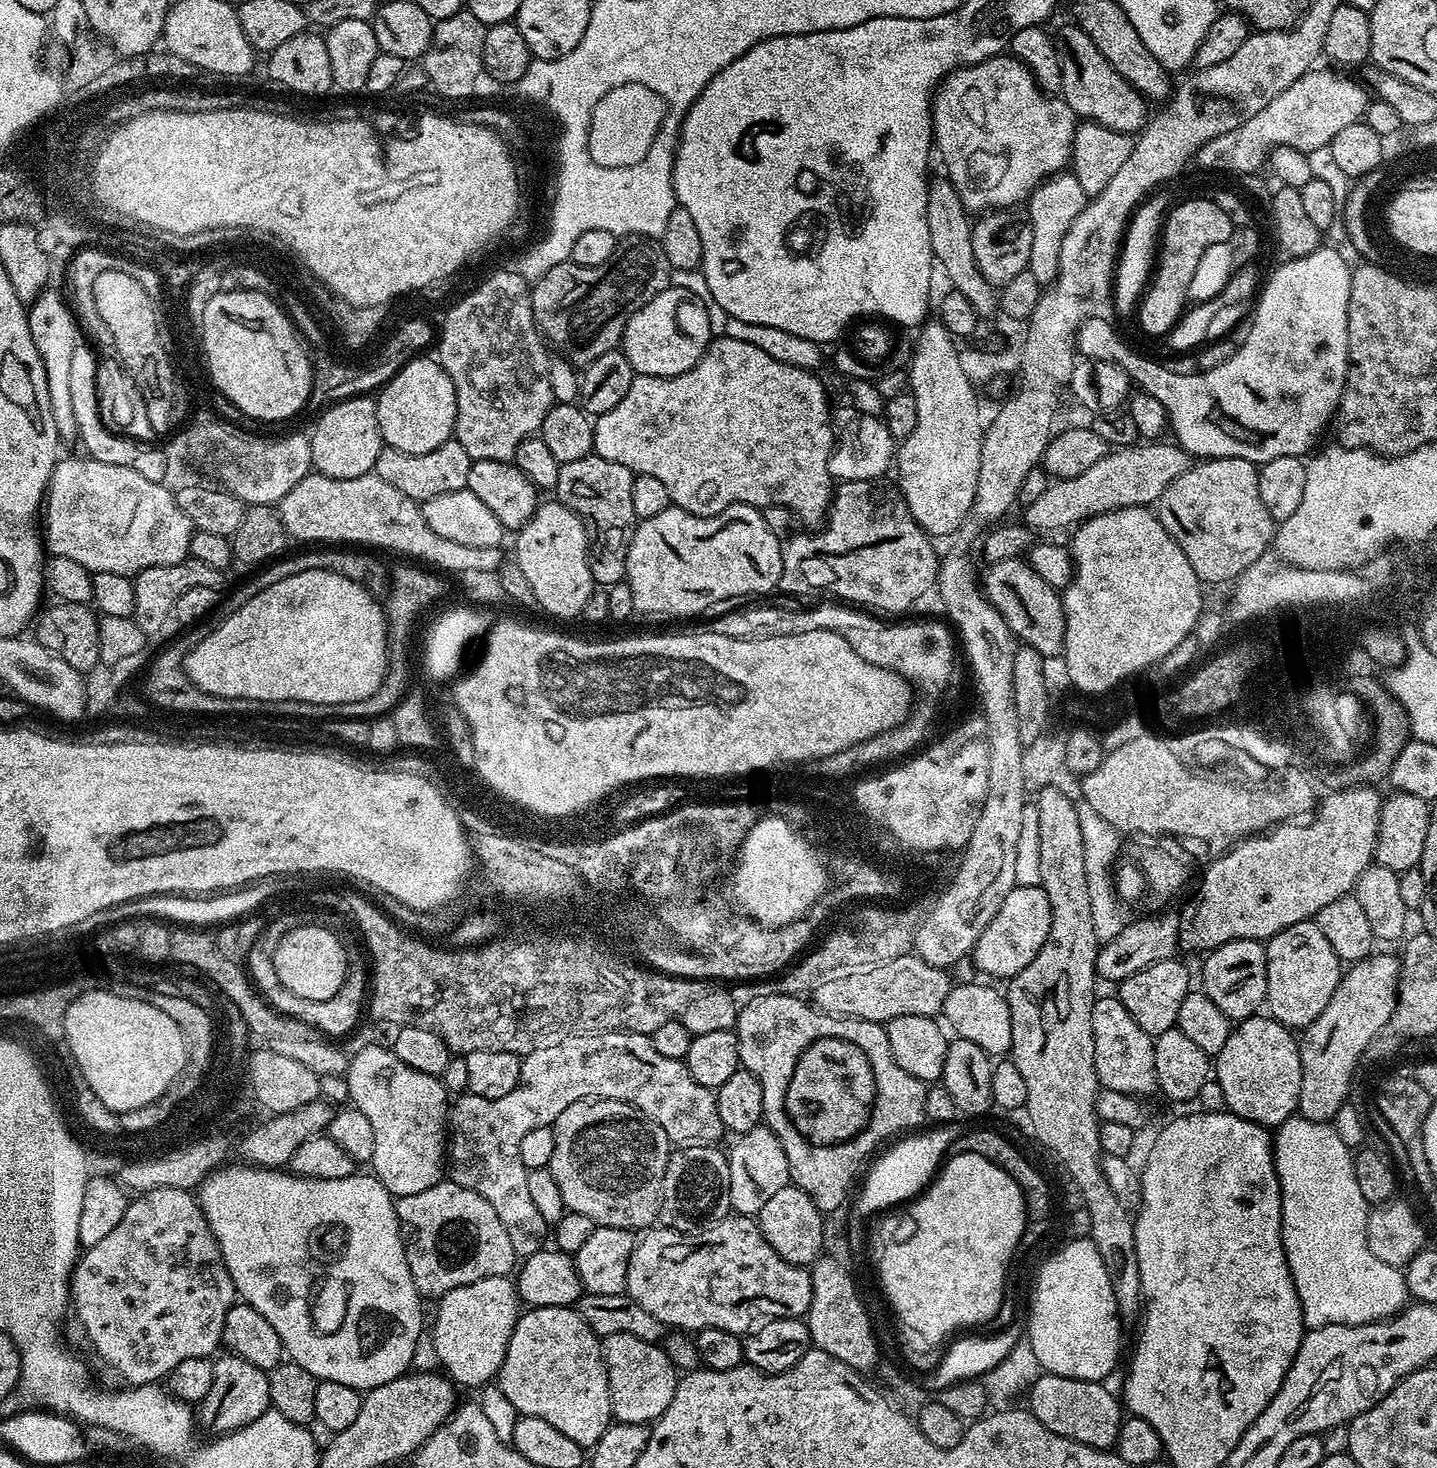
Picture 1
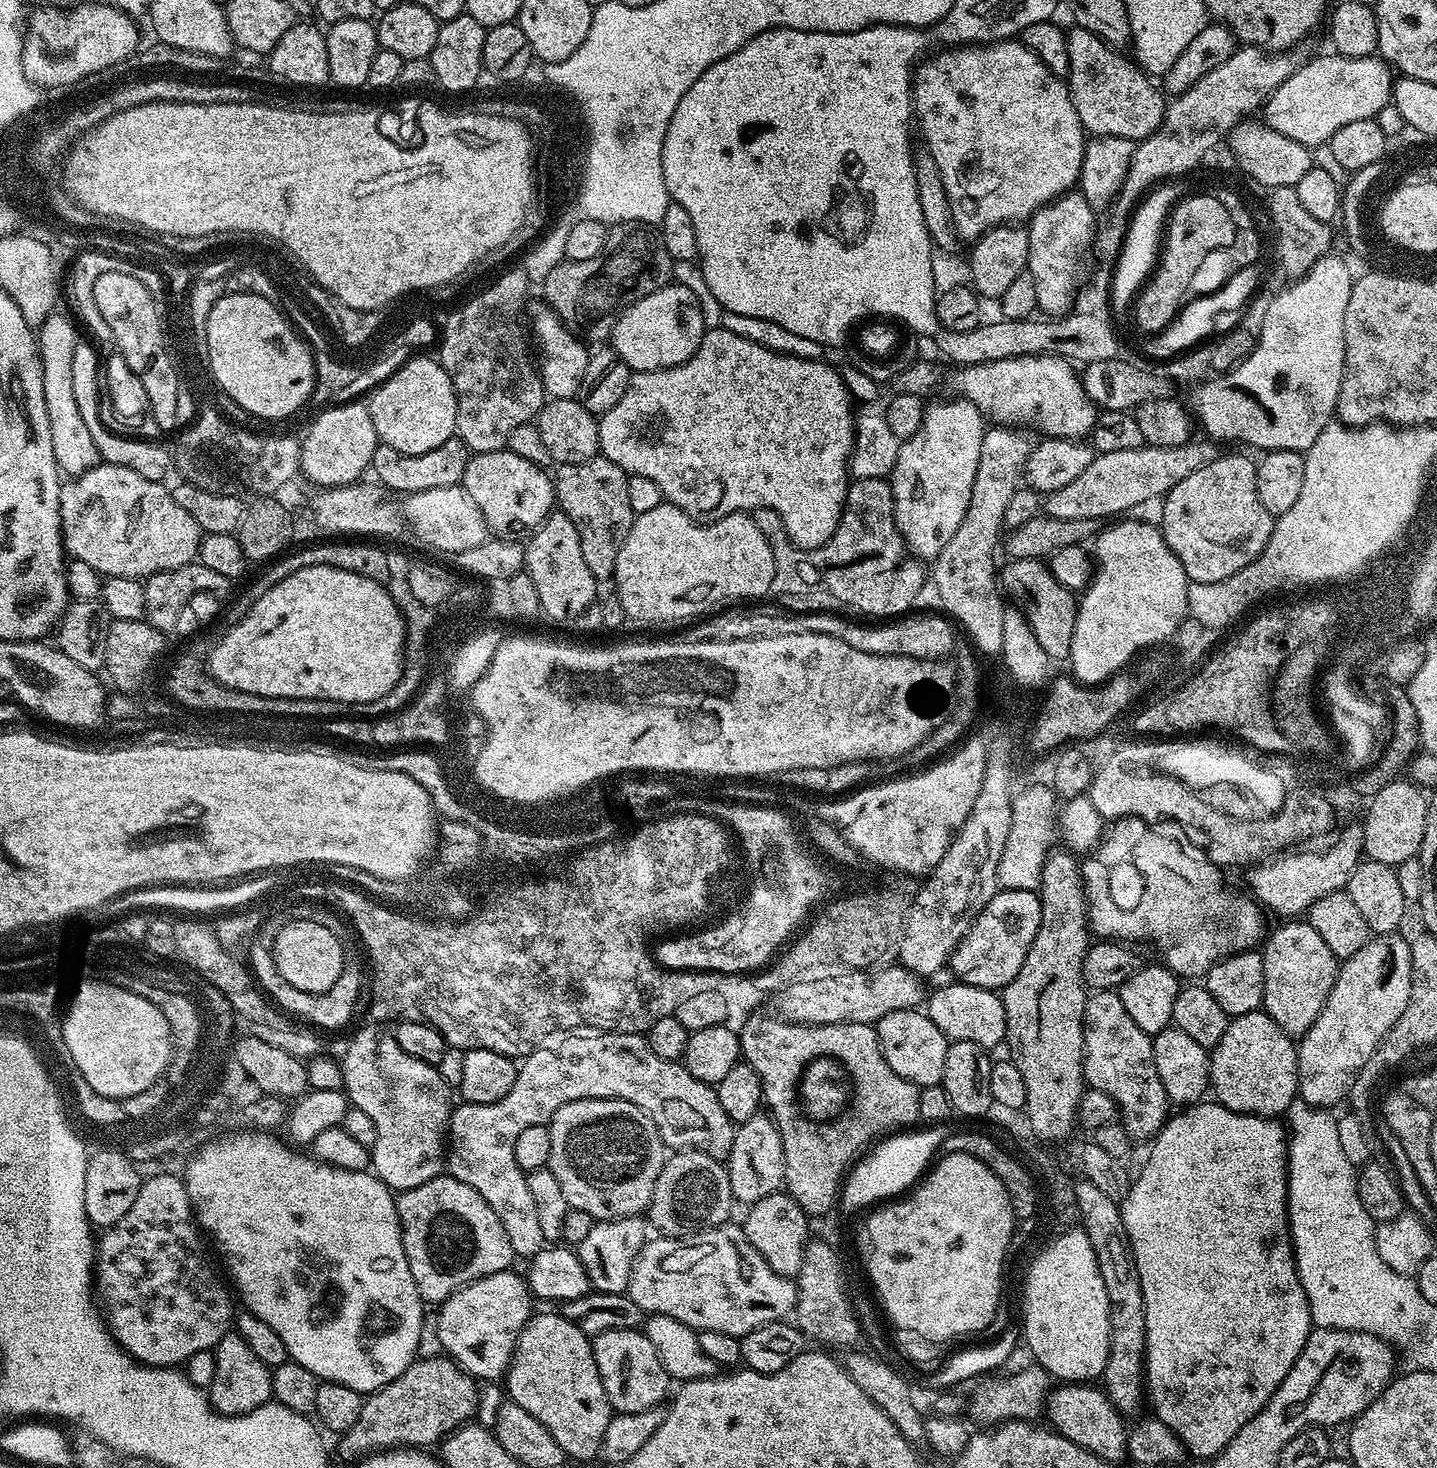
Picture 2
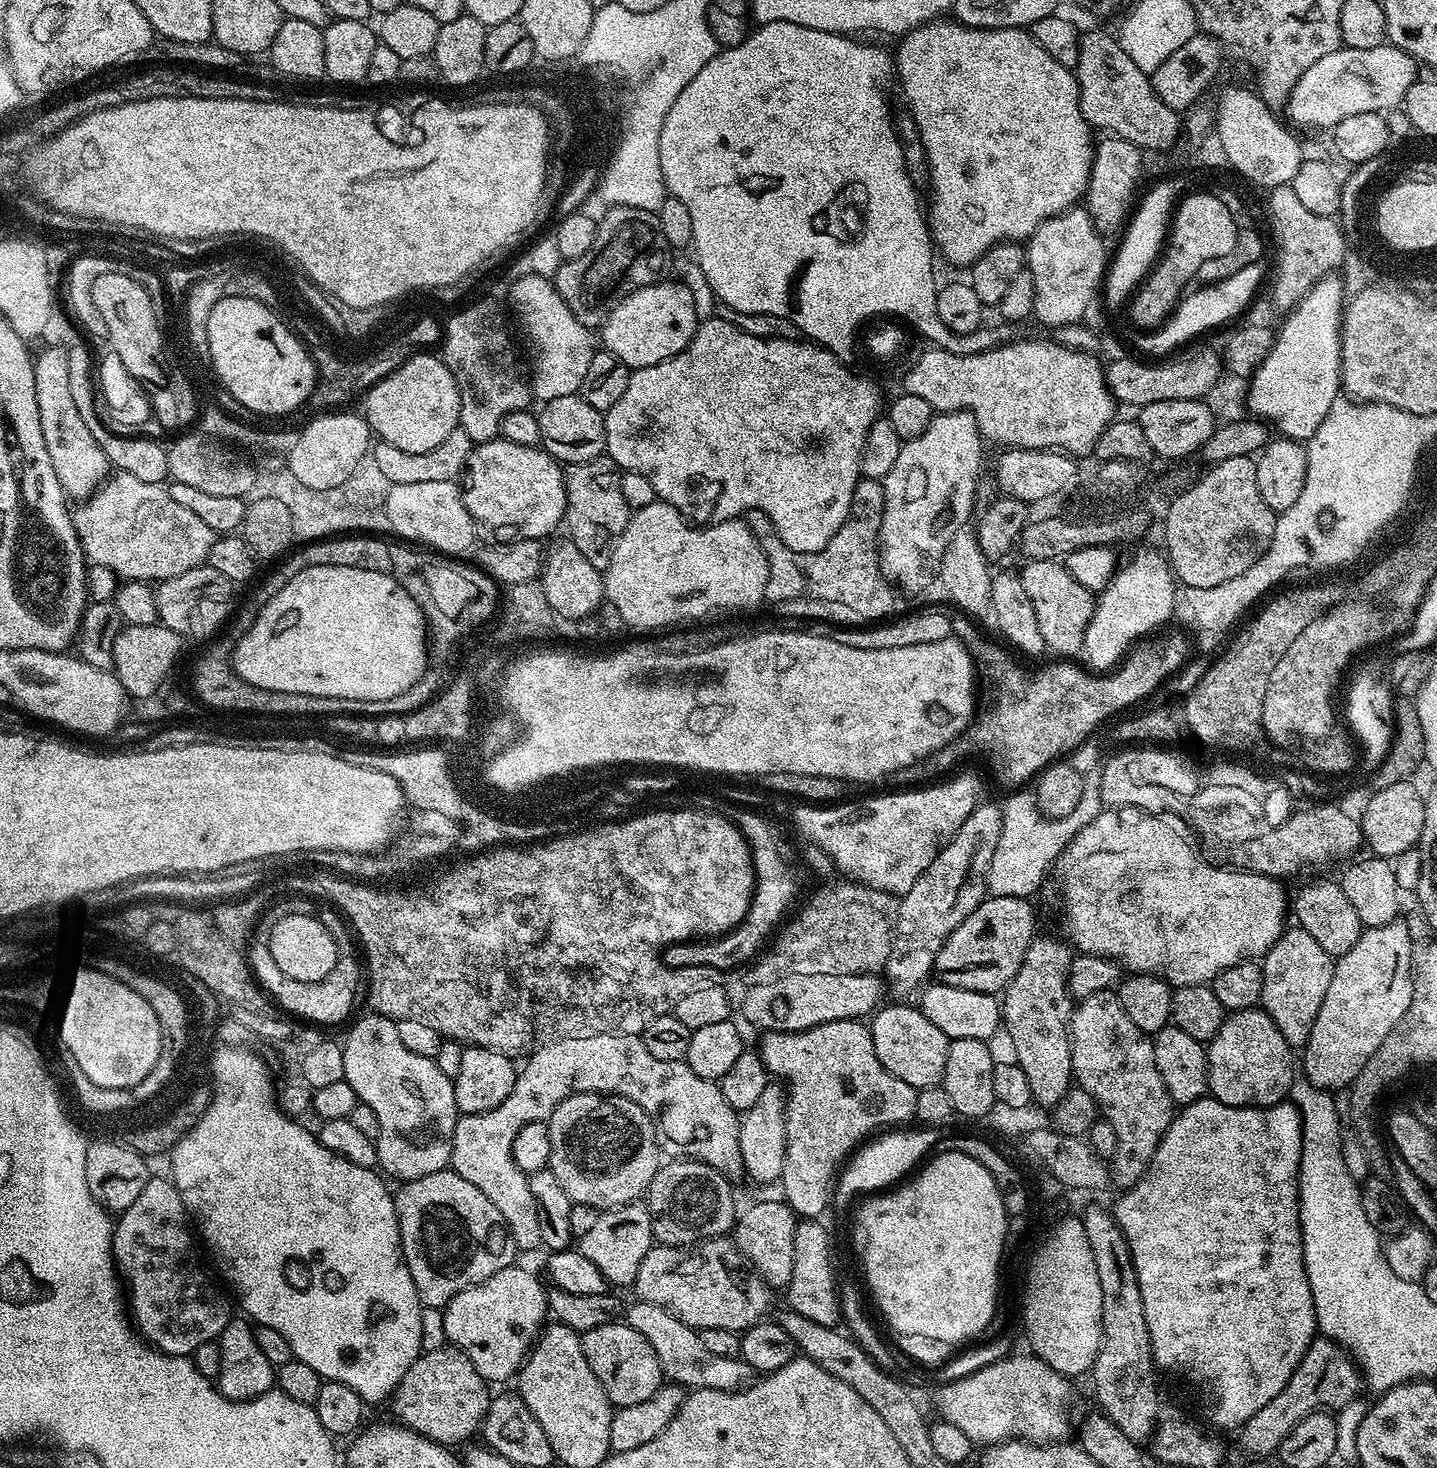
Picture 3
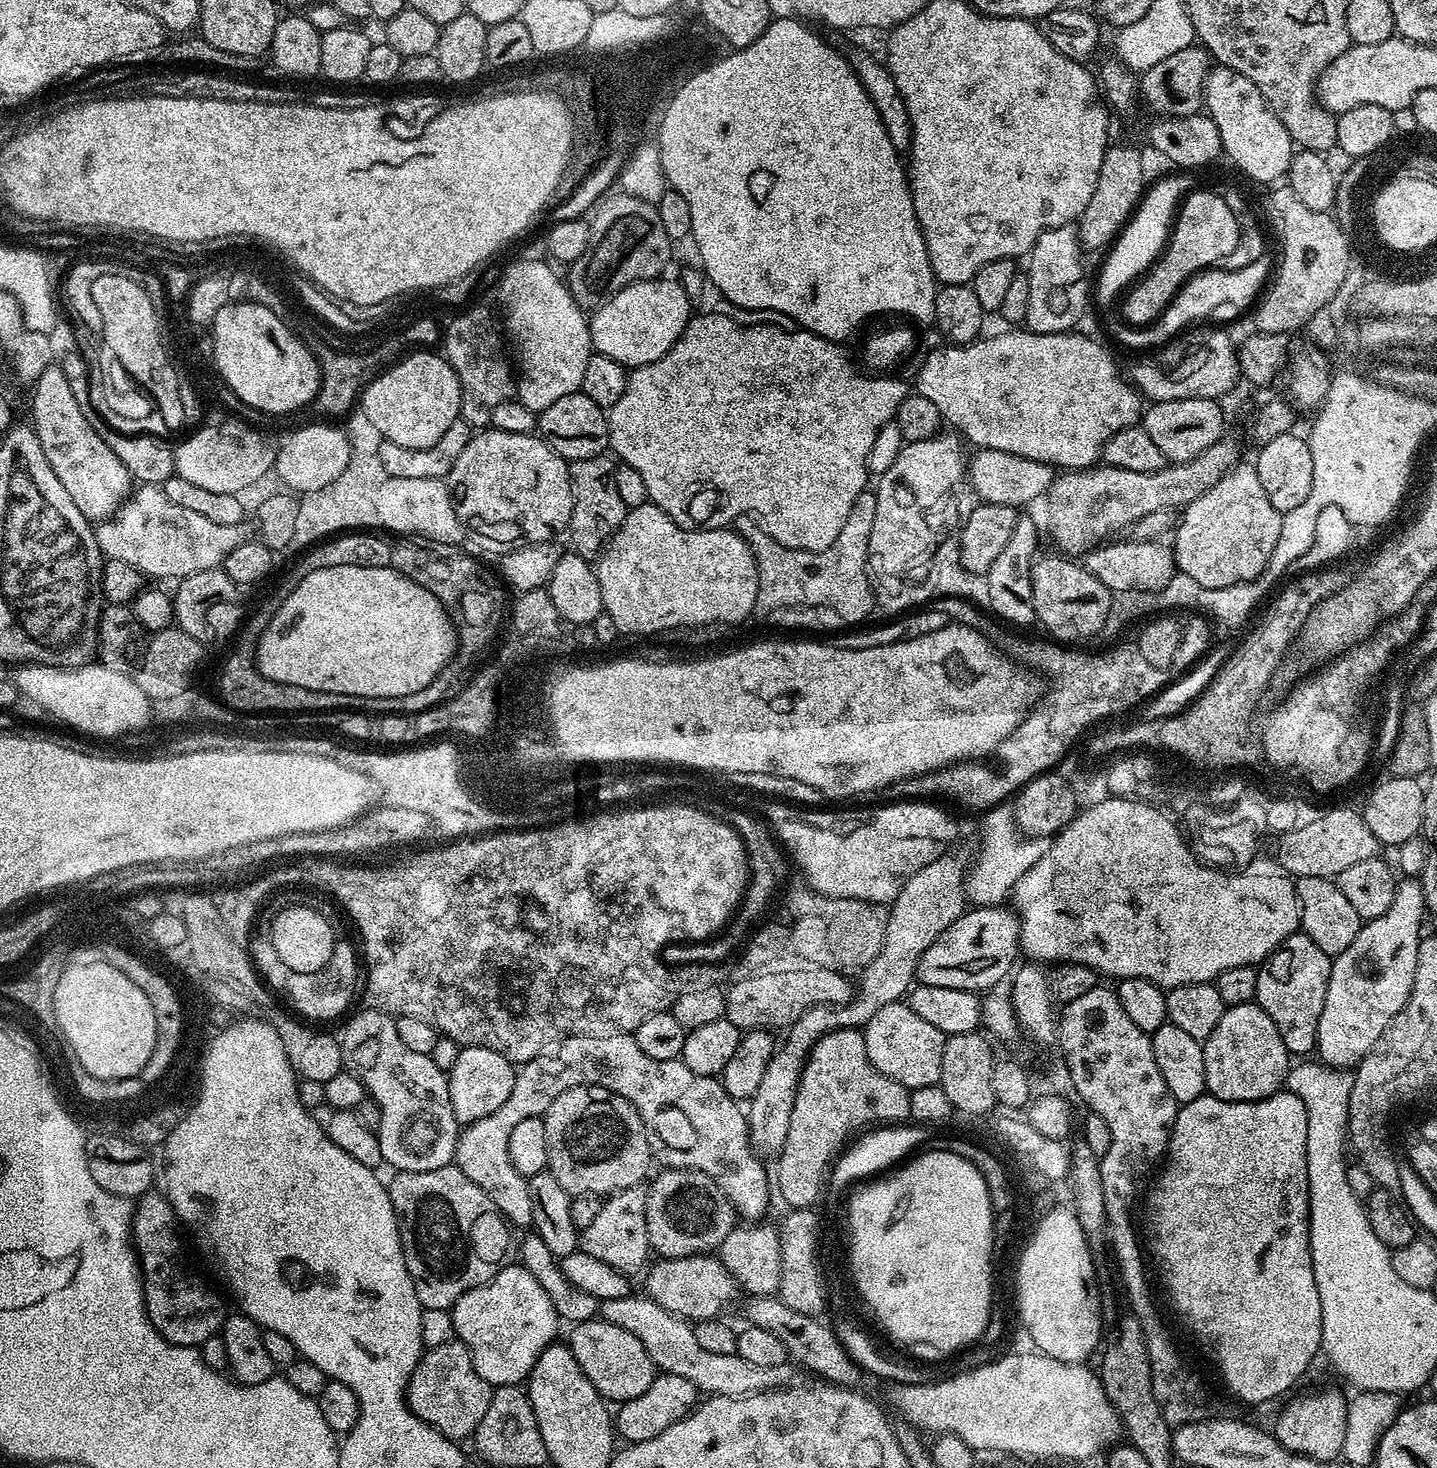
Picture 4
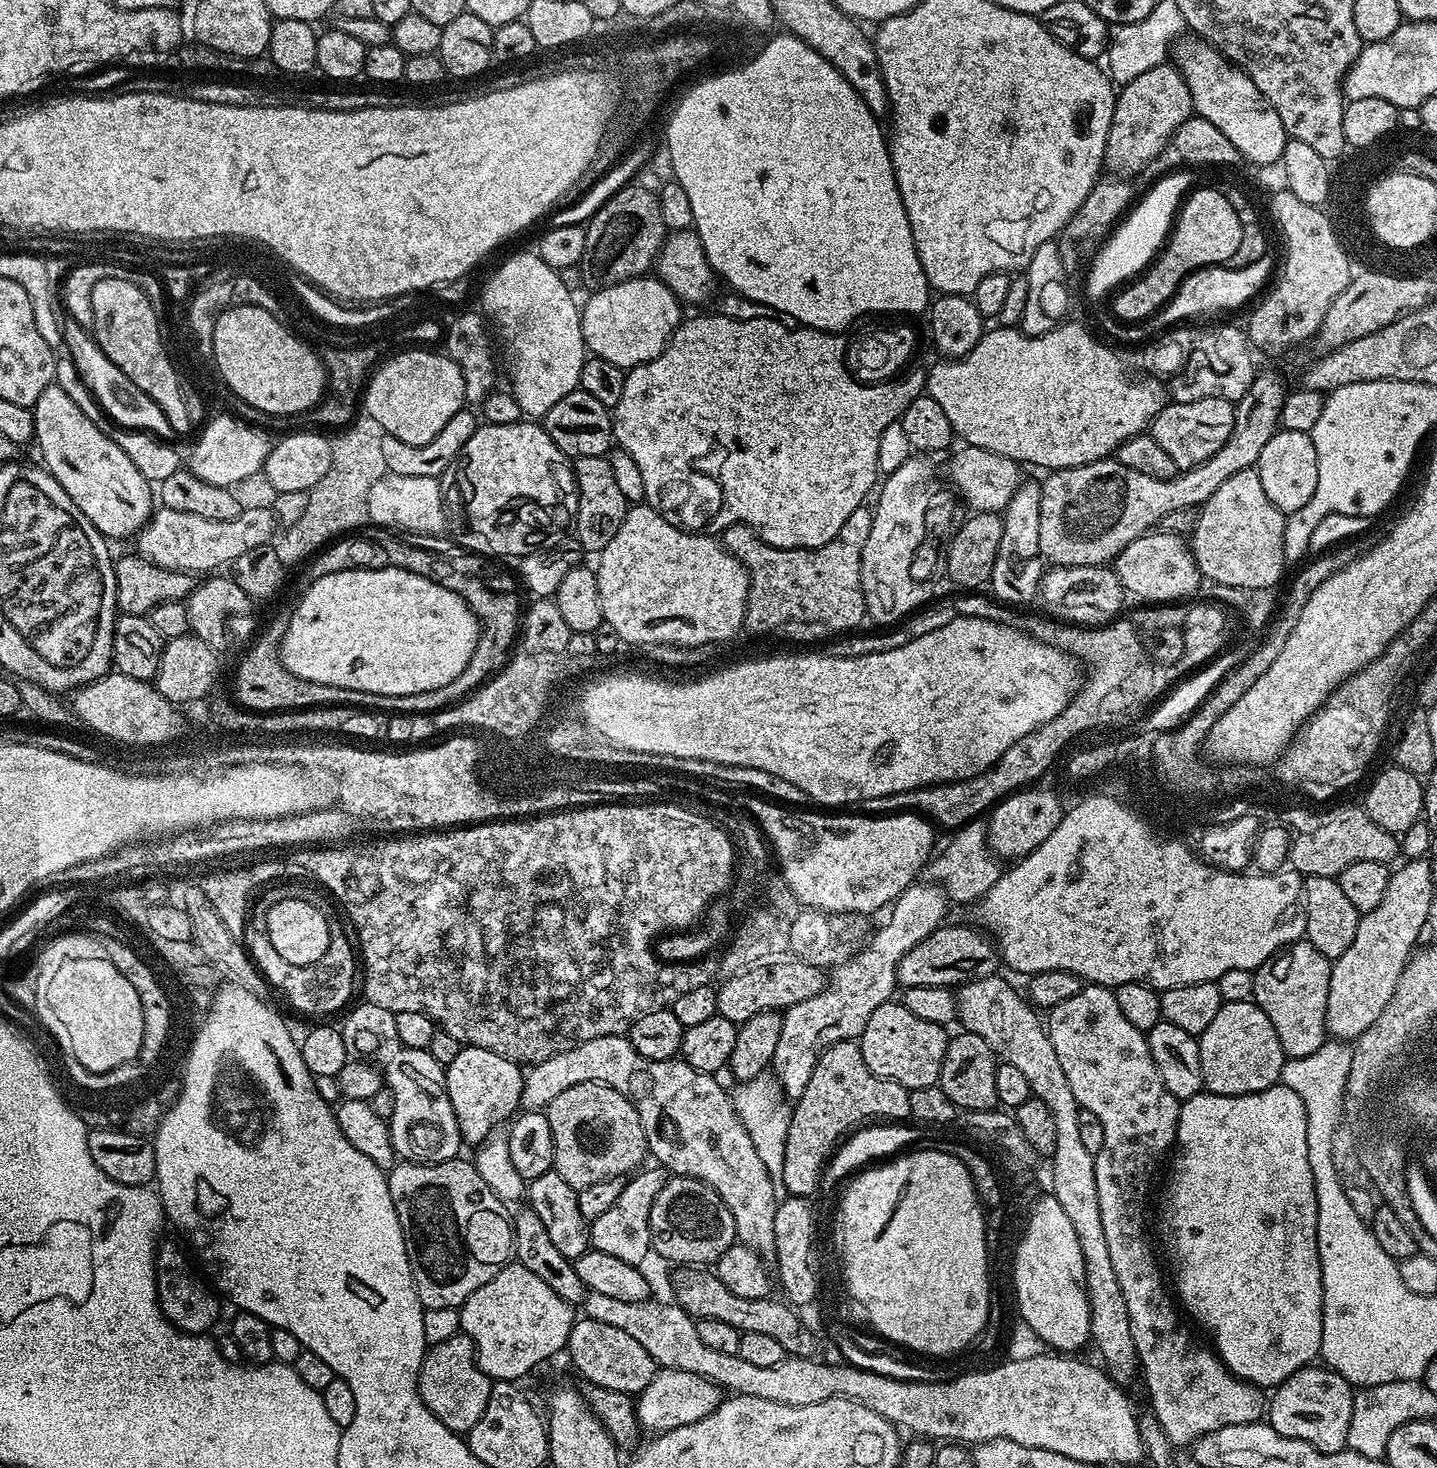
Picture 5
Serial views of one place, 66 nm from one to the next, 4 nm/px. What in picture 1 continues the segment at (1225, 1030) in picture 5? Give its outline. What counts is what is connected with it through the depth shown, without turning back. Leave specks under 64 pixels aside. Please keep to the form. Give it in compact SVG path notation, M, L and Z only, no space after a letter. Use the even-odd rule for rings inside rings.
M1257 1014L1239 1021L1233 1027L1230 1038L1226 1038L1226 1046L1222 1046L1220 1053L1214 1057L1214 1084L1215 1080L1224 1095L1223 1107L1227 1111L1255 1124L1262 1124L1269 1130L1279 1128L1290 1117L1297 1115L1300 1106L1302 1062L1300 1046L1293 1029L1282 1026L1268 1014Z

